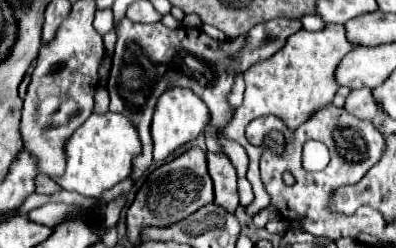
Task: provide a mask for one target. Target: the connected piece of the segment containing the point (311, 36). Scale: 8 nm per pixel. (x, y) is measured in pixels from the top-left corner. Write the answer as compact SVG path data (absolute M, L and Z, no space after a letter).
M327 25L323 31L311 33L311 31L297 31L293 33L293 37L289 37L289 41L285 43L285 47L275 53L273 57L253 65L249 71L245 71L245 99L243 105L235 111L231 123L225 127L225 137L241 143L245 147L245 151L249 153L249 171L247 171L247 179L253 187L255 193L255 201L245 207L247 215L253 217L259 209L269 207L271 197L263 187L263 181L259 177L259 157L261 157L261 147L251 145L245 139L245 127L257 119L257 111L259 115L275 115L279 119L285 121L285 125L295 131L301 123L317 109L325 107L327 103L333 101L339 85L335 79L335 71L337 65L341 63L341 57L345 57L345 53L349 53L351 49L355 49L355 45L345 37L345 25Z

